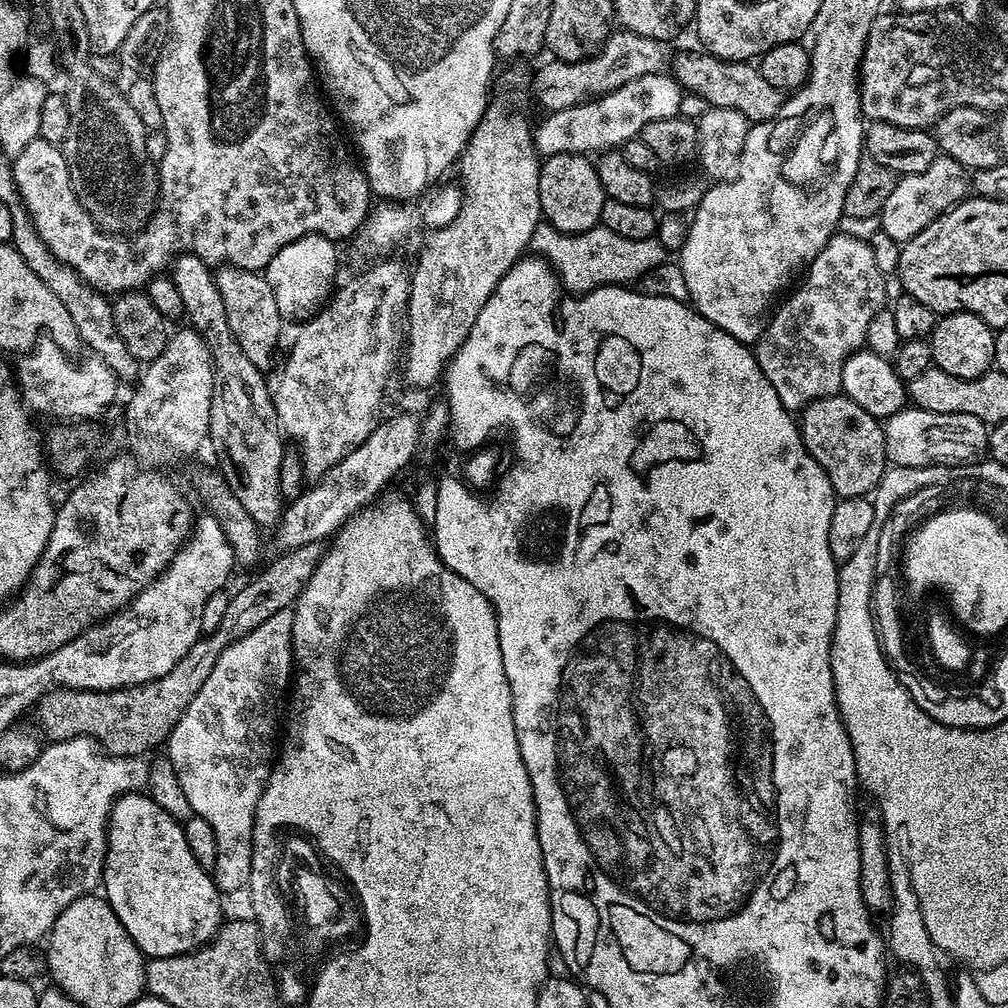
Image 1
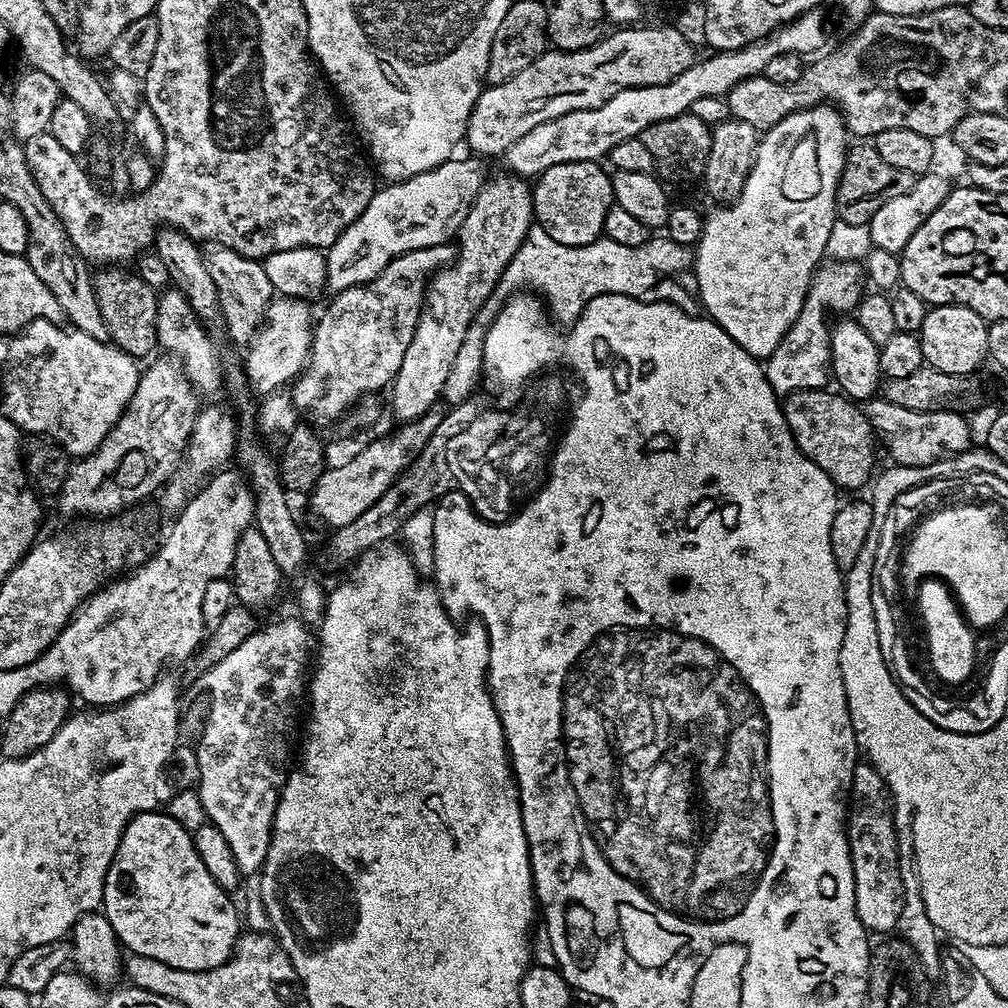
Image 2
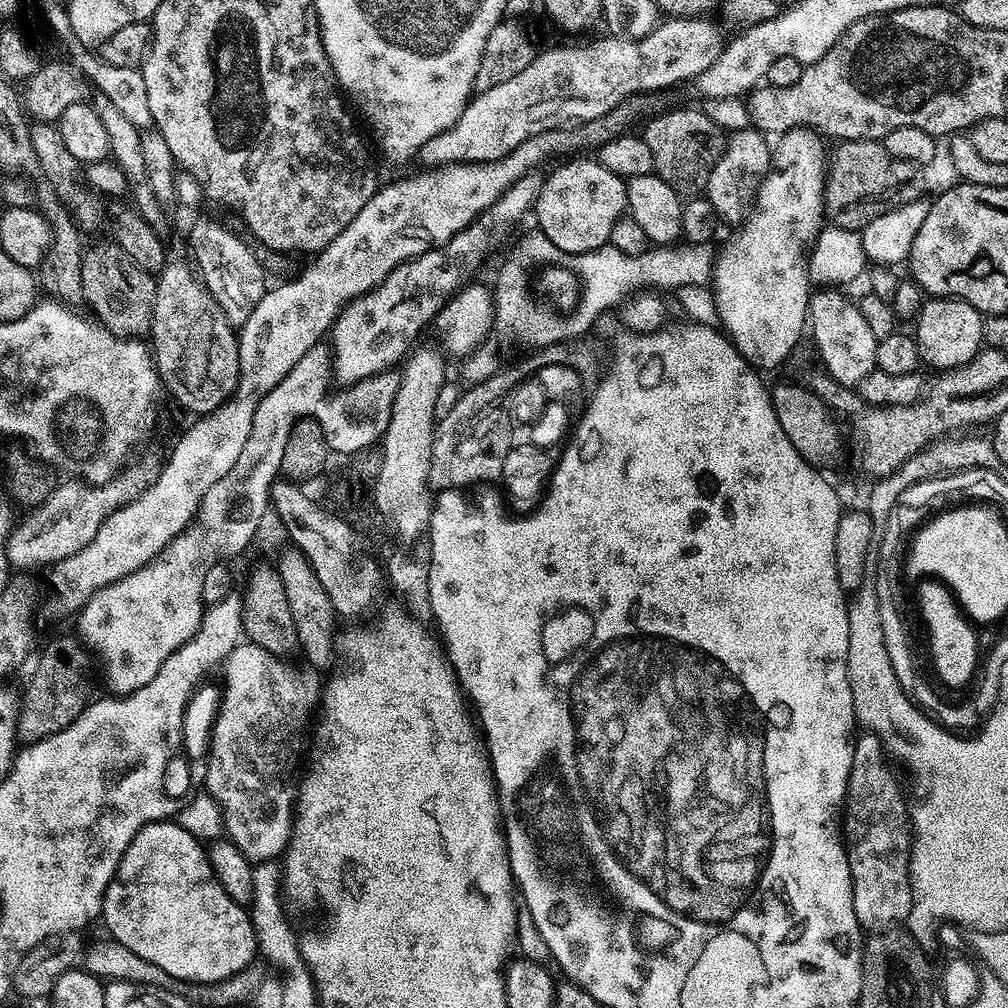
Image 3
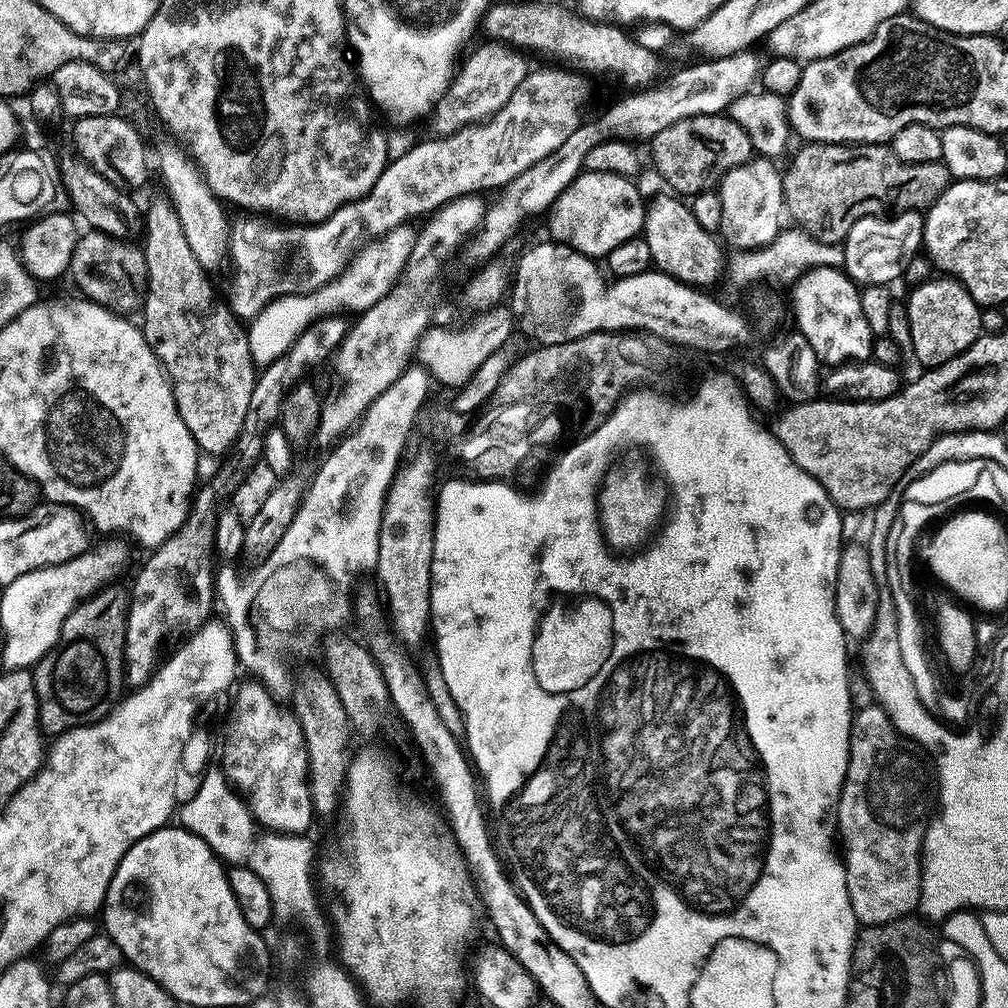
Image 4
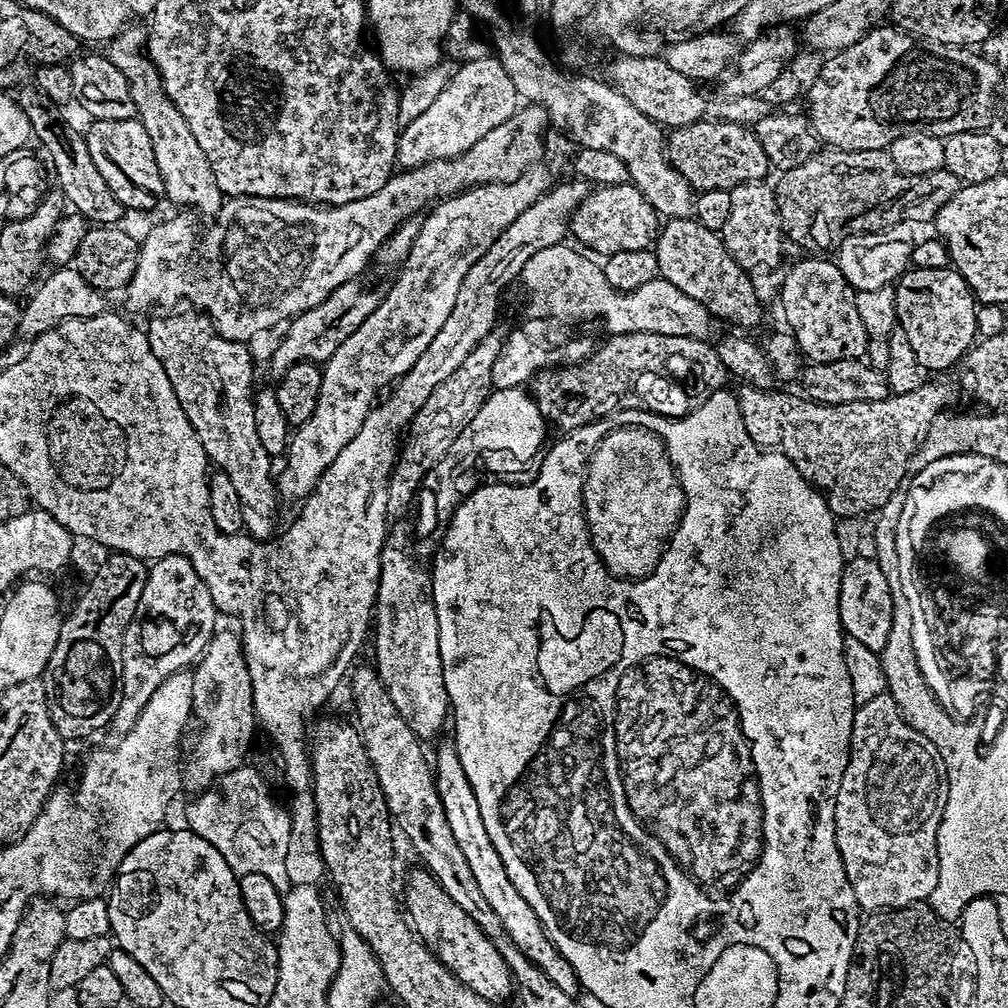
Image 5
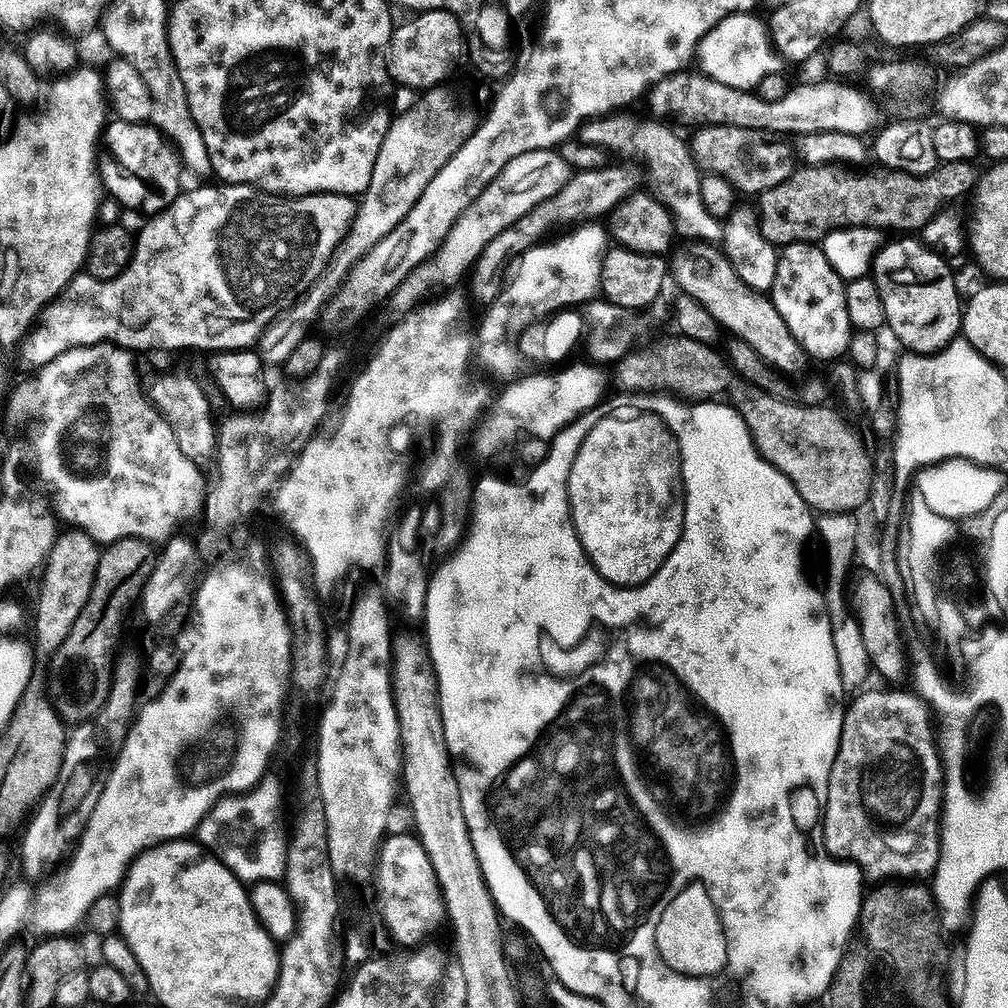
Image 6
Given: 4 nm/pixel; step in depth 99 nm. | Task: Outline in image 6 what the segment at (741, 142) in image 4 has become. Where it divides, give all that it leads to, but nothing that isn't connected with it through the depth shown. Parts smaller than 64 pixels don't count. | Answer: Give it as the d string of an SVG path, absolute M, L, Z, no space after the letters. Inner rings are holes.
M711 124L708 127L697 127L690 136L692 157L697 168L705 173L721 176L727 184L731 184L737 193L753 192L759 194L769 192L774 186L786 182L786 178L794 171L793 151L784 145L783 139L771 132L762 130L746 130L738 126Z

